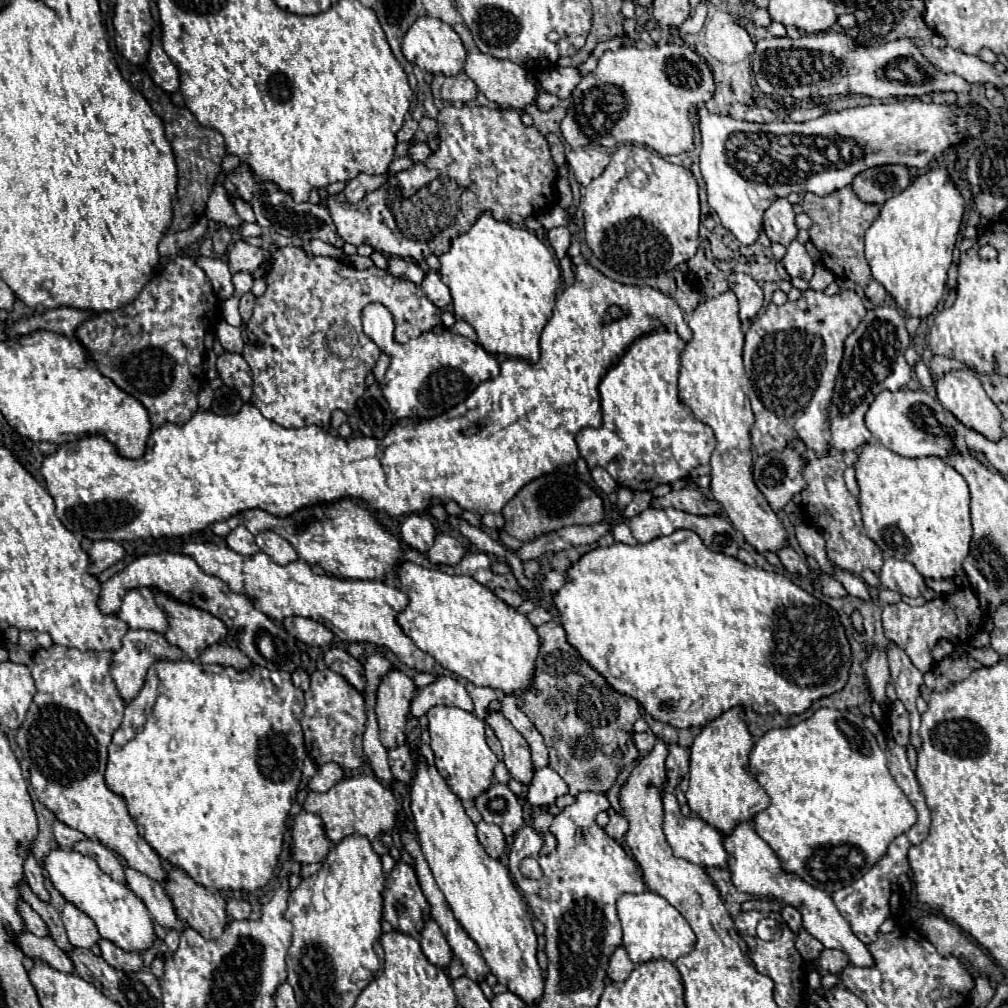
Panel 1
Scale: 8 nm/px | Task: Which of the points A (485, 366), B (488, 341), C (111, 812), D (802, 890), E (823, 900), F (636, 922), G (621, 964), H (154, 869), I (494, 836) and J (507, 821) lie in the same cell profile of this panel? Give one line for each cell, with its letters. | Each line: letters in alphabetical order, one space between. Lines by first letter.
A
B
C H
D E
F
G
I
J

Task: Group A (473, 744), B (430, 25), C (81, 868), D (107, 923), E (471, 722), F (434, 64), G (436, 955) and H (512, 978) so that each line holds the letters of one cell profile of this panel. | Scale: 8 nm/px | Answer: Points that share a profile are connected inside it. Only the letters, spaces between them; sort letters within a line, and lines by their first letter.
A E
B F
C D
G
H

